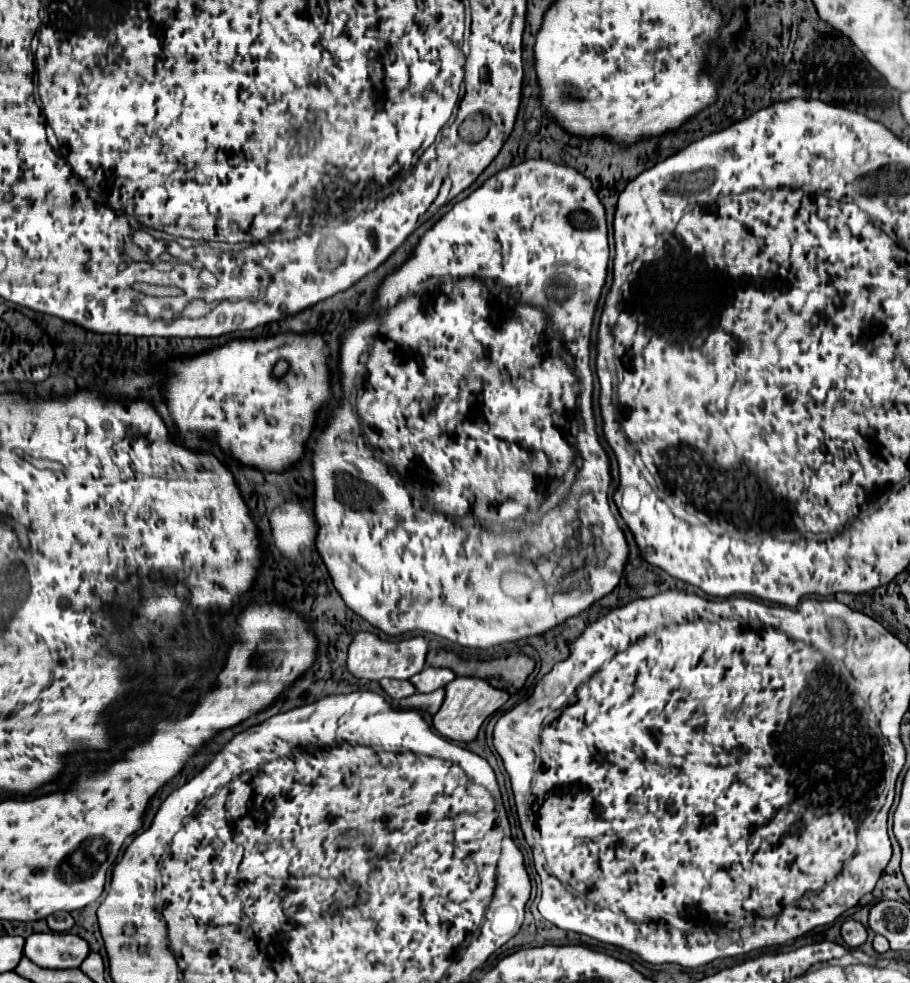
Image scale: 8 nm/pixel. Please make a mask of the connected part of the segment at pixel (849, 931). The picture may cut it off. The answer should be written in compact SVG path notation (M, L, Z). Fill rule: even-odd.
M846 920L842 924L842 938L850 948L858 948L866 942L866 928L856 920Z

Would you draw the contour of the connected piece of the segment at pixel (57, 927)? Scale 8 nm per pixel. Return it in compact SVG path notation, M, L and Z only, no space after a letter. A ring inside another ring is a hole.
M56 912L56 914L48 916L46 920L54 932L68 932L74 926L74 918L68 912Z

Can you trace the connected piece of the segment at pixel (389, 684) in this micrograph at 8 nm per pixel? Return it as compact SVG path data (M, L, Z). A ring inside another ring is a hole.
M380 680L380 686L382 686L382 690L390 696L390 698L394 698L394 700L402 700L402 698L408 698L408 696L412 696L414 692L416 692L416 688L410 684L410 682L396 682L396 680Z

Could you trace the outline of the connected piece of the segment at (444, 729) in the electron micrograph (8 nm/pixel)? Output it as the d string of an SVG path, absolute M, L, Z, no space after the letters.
M458 676L454 678L448 686L446 686L446 698L442 708L438 710L438 714L434 716L434 728L448 740L456 740L456 742L472 742L478 736L480 726L484 724L484 720L494 714L498 708L502 708L508 702L510 694L506 690L494 688L490 686L486 680L482 678L466 678L466 676Z

